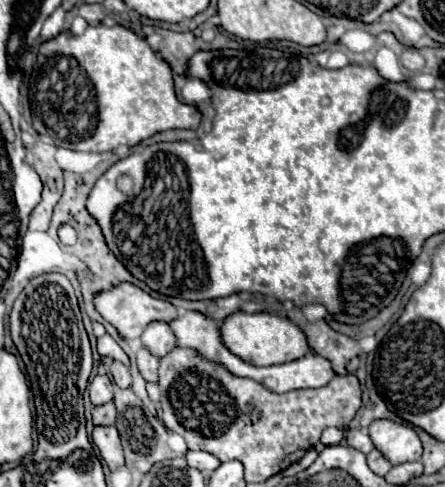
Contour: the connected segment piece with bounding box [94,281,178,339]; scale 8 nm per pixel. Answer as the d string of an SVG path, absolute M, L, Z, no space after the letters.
M118 283L108 291L100 291L94 295L94 307L96 311L118 329L118 333L124 339L138 339L142 335L142 331L148 327L148 323L152 321L172 321L178 317L178 309L164 299L156 299L152 295L148 295L146 291L142 291L140 287L136 287L134 283Z

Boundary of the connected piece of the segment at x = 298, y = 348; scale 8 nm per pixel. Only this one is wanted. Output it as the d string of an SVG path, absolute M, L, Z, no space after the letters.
M232 313L222 321L220 327L222 335L224 335L224 345L238 355L242 361L250 363L250 365L280 365L280 363L288 363L288 361L296 361L300 357L304 357L310 351L308 339L304 335L304 331L290 321L288 317L278 317L278 315L270 315L270 313Z

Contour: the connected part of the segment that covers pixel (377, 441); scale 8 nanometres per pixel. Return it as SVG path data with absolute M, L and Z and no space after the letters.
M378 419L370 425L370 437L376 449L380 449L392 465L418 461L422 457L422 443L410 425L394 423L390 419Z

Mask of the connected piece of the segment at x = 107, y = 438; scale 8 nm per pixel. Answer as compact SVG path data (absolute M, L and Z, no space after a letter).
M96 425L92 431L92 441L100 449L100 455L110 469L118 469L124 463L120 435L114 425Z

